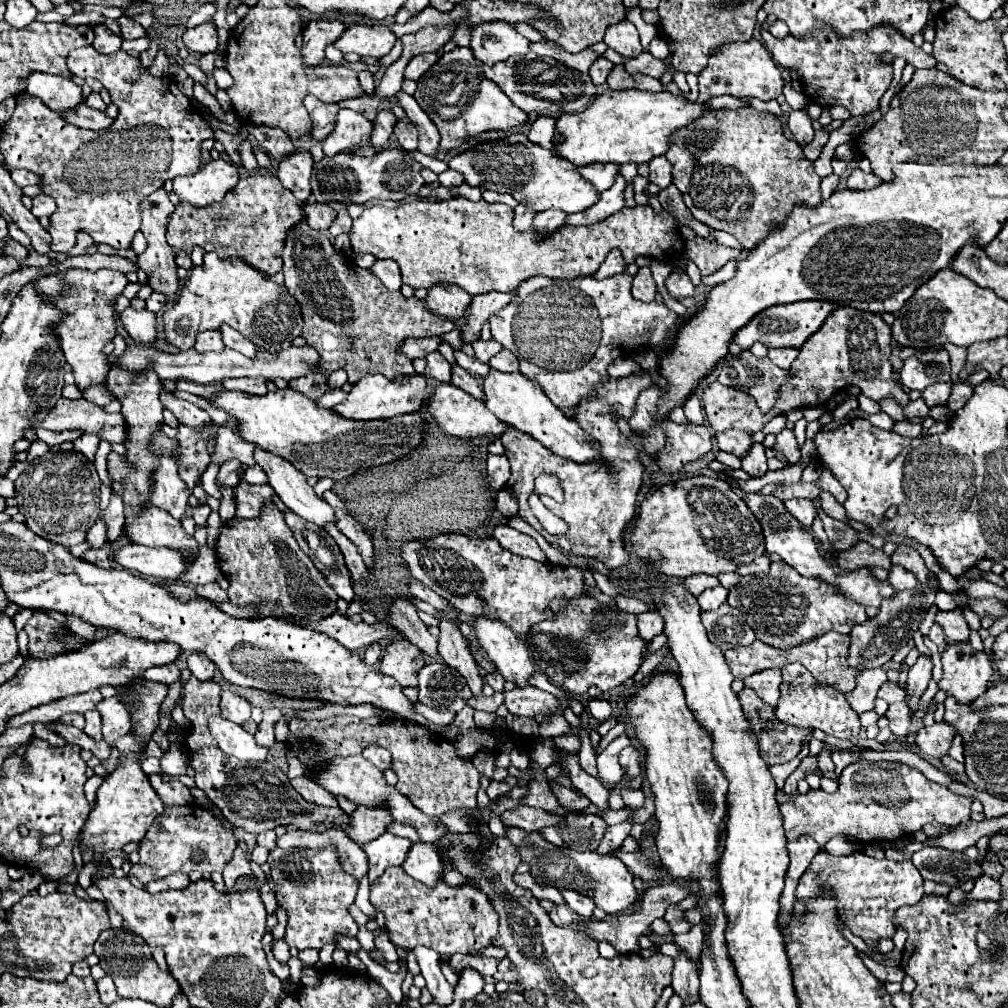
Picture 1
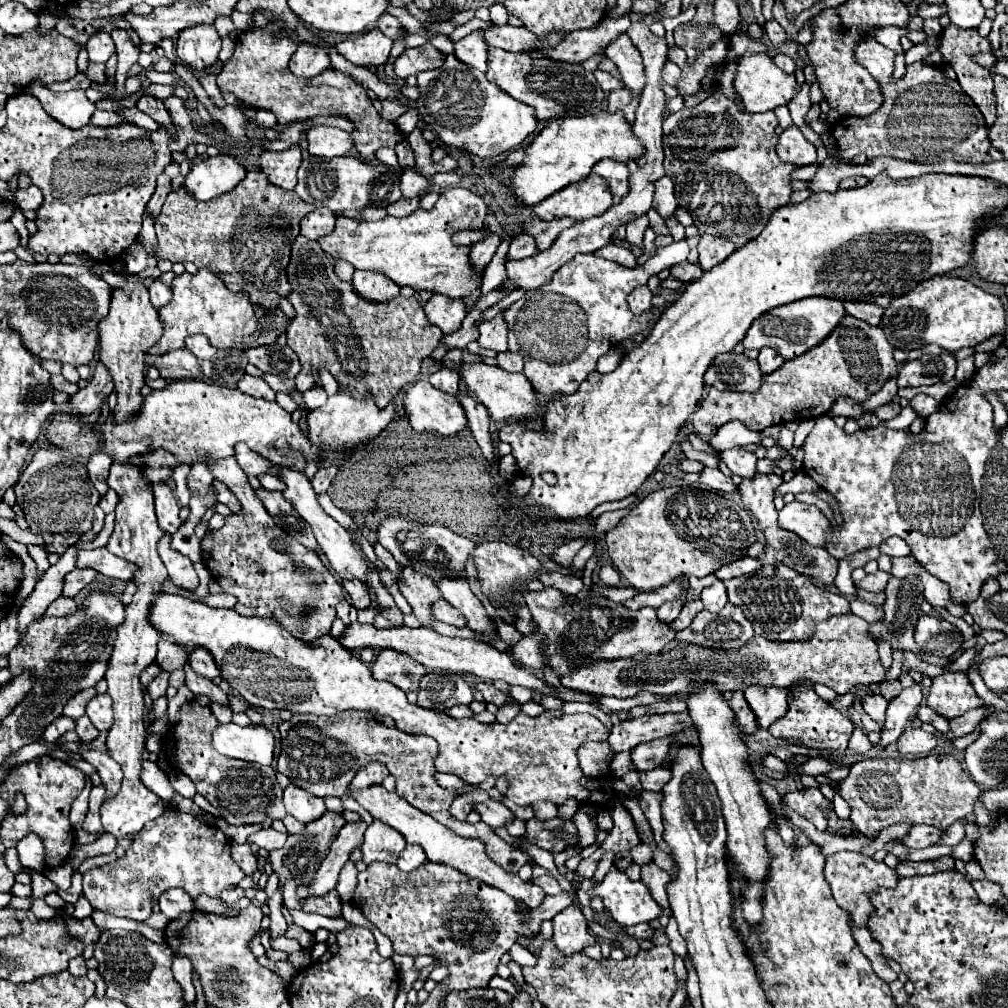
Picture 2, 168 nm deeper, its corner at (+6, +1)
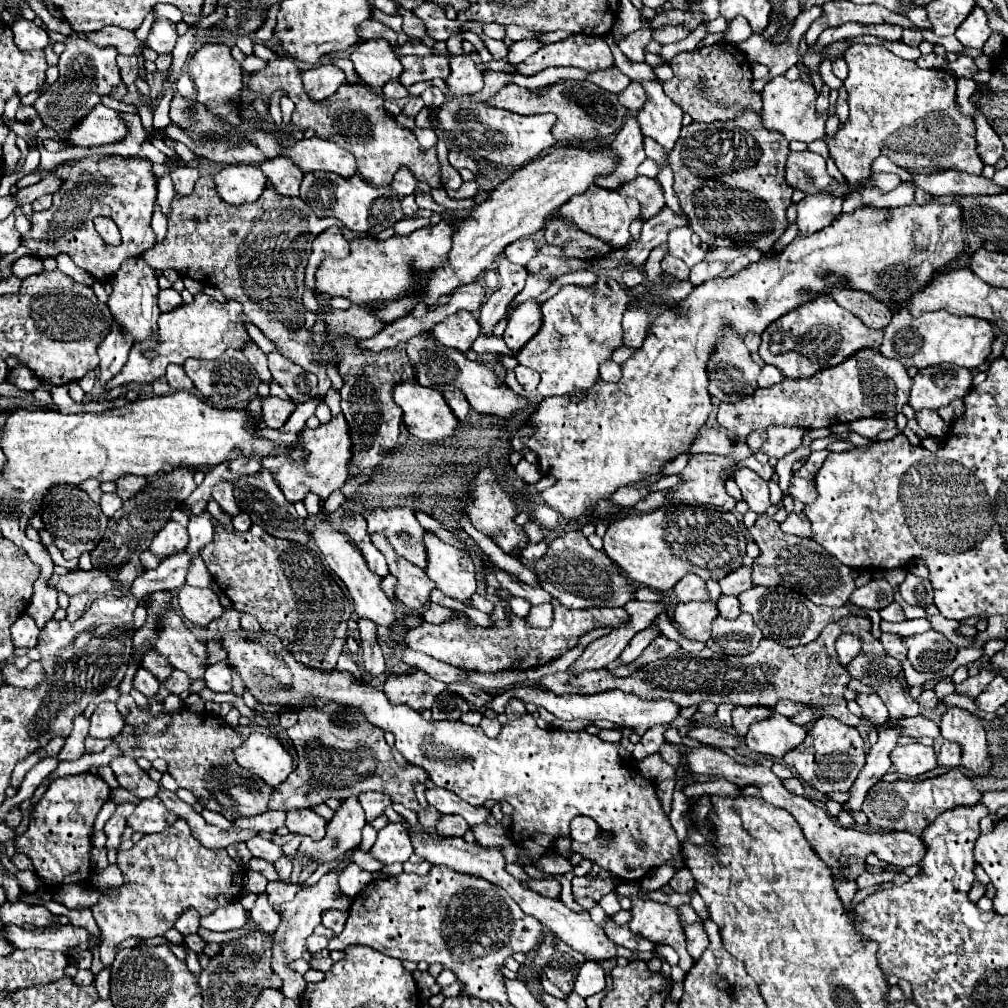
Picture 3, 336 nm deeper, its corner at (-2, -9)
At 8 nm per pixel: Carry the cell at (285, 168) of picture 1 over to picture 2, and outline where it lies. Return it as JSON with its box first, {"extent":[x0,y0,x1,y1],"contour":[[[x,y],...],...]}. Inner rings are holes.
{"extent":[260,147,302,189],"contour":[[[292,147],[286,151],[264,151],[260,157],[262,171],[268,175],[268,181],[282,189],[294,189],[298,179],[296,171],[302,163],[300,147]]]}

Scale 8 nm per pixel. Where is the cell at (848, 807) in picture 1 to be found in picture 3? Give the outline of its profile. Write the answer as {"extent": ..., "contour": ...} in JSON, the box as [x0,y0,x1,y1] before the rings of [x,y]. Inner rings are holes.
{"extent":[862,769,982,835],"contour":[[[950,769],[940,777],[924,781],[904,781],[904,779],[898,779],[894,783],[884,781],[884,785],[876,785],[868,791],[862,811],[868,815],[868,821],[874,829],[910,831],[914,835],[922,835],[924,827],[930,825],[940,813],[954,809],[958,805],[974,805],[980,799],[982,793],[974,787],[972,779],[968,779],[960,769]]]}

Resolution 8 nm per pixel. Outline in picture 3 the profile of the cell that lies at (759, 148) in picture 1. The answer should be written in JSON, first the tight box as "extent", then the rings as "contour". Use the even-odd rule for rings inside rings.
{"extent":[668,111,794,253],"contour":[[[752,111],[734,121],[714,121],[710,125],[692,123],[680,131],[680,139],[668,155],[668,163],[674,171],[674,193],[678,195],[678,203],[690,219],[690,229],[702,243],[710,247],[726,247],[730,243],[746,243],[748,239],[748,245],[756,245],[764,253],[772,249],[774,241],[786,231],[786,209],[790,207],[794,193],[784,179],[788,153],[788,141],[780,137],[780,133],[764,129],[764,123]]]}

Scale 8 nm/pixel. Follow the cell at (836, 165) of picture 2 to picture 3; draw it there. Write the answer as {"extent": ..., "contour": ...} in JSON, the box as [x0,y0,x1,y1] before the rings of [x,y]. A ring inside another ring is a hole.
{"extent":[798,191,842,235],"contour":[[[826,191],[816,195],[806,195],[798,203],[798,235],[812,235],[824,227],[828,227],[832,221],[838,219],[842,213],[842,197],[832,197]]]}

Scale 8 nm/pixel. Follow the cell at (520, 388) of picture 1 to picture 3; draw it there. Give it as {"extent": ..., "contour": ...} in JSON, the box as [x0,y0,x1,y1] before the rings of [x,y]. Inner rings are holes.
{"extent":[406,335,528,417],"contour":[[[424,335],[410,337],[406,341],[406,353],[408,353],[410,363],[416,367],[416,379],[420,385],[436,389],[440,393],[460,389],[460,391],[464,391],[470,407],[478,413],[512,417],[512,413],[516,413],[518,409],[524,409],[528,403],[524,397],[512,393],[512,389],[508,385],[500,385],[496,381],[496,373],[490,367],[486,367],[478,361],[466,359],[464,353],[440,345],[434,337],[424,337]]]}

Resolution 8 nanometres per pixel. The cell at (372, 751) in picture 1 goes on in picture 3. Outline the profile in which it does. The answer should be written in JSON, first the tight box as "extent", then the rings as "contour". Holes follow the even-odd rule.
{"extent":[360,791,390,821],"contour":[[[368,791],[368,793],[362,793],[360,797],[360,805],[366,813],[366,821],[374,821],[376,817],[380,817],[384,813],[384,809],[390,805],[390,799],[388,795],[384,793],[374,793],[374,791]]]}

